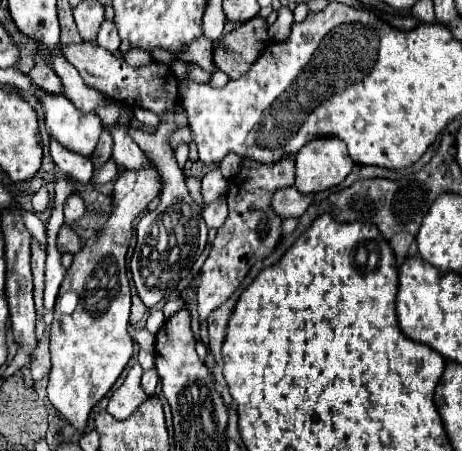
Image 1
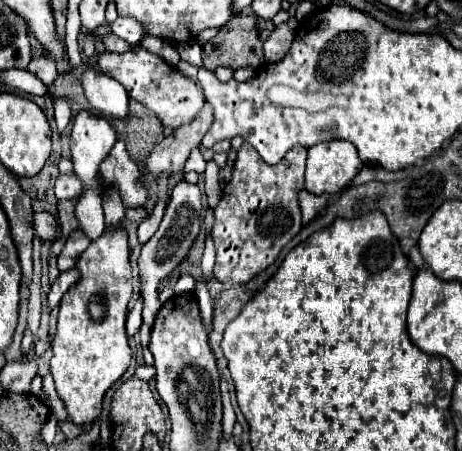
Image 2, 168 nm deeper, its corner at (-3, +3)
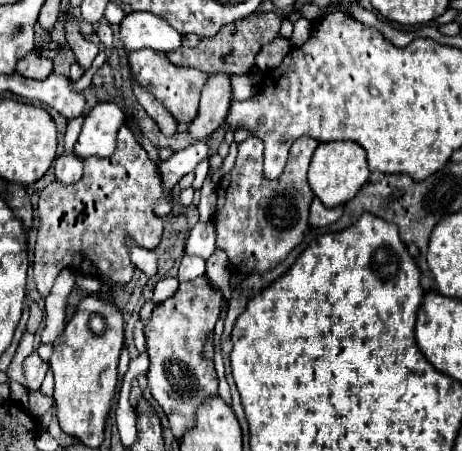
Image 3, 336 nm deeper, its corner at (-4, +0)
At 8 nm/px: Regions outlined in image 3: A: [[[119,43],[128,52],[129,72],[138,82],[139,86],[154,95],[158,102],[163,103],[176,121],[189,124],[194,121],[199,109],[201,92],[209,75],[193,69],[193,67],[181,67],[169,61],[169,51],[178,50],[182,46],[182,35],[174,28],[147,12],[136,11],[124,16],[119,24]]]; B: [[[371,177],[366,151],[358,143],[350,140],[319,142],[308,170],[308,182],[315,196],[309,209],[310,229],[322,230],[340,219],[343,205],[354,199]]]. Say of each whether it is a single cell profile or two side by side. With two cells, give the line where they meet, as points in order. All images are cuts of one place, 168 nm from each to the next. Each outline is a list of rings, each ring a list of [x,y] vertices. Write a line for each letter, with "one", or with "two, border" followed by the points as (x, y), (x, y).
A: two, border (128, 53), (137, 48), (148, 47), (163, 51), (166, 54)
B: two, border (315, 198), (328, 207), (338, 204), (342, 206)

